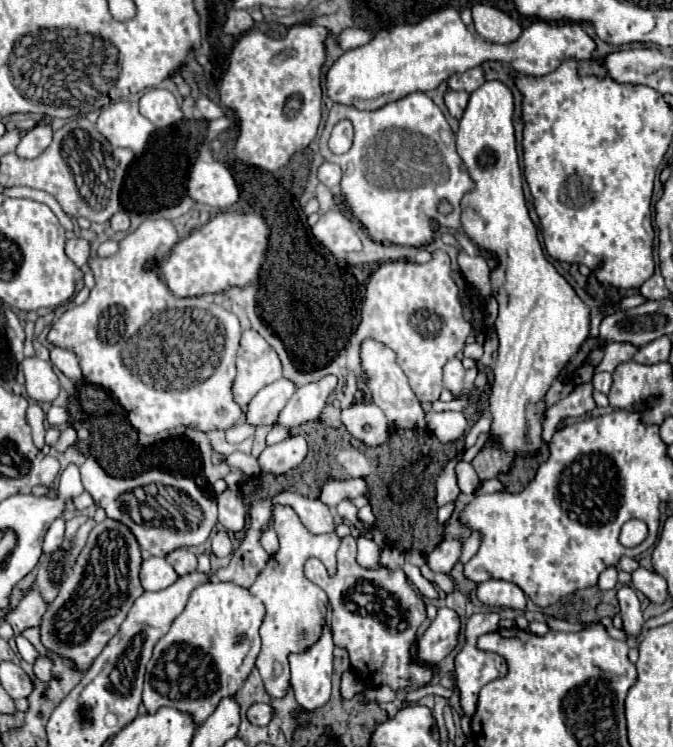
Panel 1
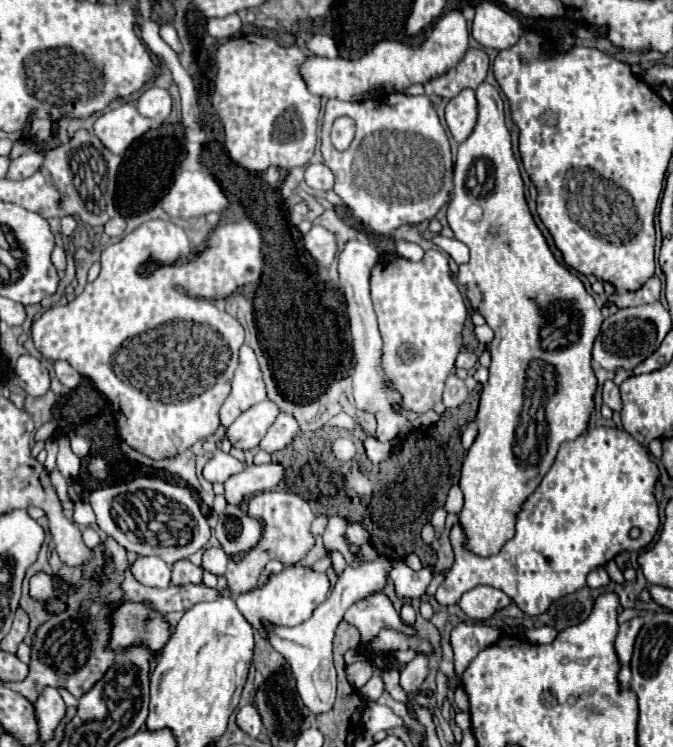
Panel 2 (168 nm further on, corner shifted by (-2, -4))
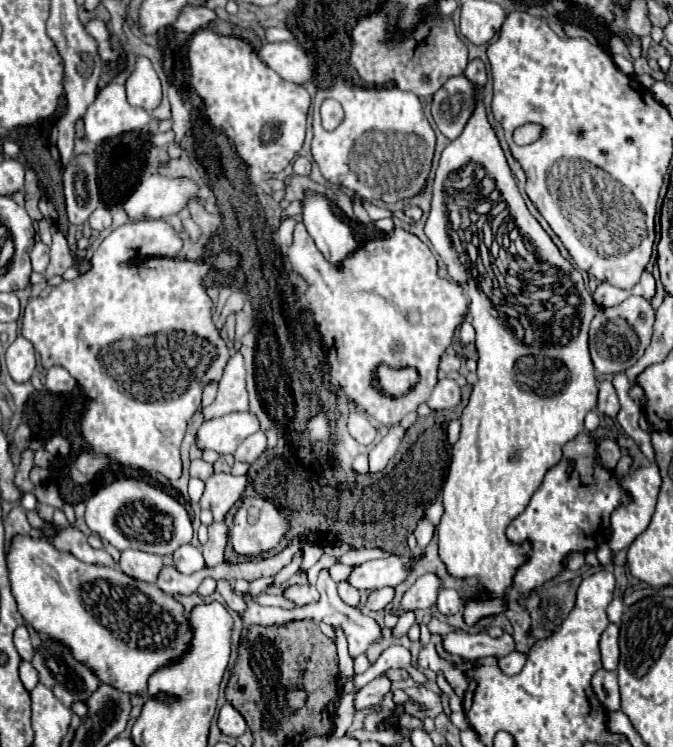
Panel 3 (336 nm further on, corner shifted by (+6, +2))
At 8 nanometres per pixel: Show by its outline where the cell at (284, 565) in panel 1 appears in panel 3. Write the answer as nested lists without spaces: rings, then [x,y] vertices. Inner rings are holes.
[[[290,586],[286,592],[284,592],[292,602],[296,602],[298,606],[304,606],[304,604],[310,604],[310,602],[318,602],[320,600],[320,594],[316,592],[314,586]]]

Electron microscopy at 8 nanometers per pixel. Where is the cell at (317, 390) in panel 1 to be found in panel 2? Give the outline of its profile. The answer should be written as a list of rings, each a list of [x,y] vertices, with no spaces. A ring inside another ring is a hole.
[[[280,414],[276,418],[276,422],[270,426],[268,434],[264,436],[264,440],[260,442],[260,448],[266,450],[266,452],[276,452],[276,450],[282,450],[288,442],[292,442],[292,438],[296,436],[298,432],[298,420],[290,414]]]

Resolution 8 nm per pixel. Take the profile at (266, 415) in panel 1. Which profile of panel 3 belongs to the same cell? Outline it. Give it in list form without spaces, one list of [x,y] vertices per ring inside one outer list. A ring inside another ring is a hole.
[[[250,412],[244,414],[226,414],[212,422],[204,422],[196,432],[196,446],[200,450],[216,450],[226,456],[236,450],[236,446],[246,440],[250,434],[258,432],[260,424],[252,418]]]

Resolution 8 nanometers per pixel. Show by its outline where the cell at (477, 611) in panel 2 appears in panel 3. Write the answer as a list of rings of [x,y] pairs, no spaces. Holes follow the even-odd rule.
[[[440,590],[438,600],[436,600],[436,608],[440,614],[448,616],[448,614],[458,614],[462,610],[464,600],[460,598],[460,594],[456,594],[456,590]]]

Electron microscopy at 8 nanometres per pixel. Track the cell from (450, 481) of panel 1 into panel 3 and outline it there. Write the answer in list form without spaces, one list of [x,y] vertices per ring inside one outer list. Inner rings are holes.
[[[422,518],[422,520],[418,522],[416,530],[414,530],[414,536],[416,536],[416,540],[418,540],[418,546],[424,548],[424,546],[430,544],[430,540],[432,540],[432,536],[434,536],[434,526],[432,526],[426,518]]]

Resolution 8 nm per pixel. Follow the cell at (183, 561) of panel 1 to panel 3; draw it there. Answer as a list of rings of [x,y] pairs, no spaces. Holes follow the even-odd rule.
[[[164,566],[158,574],[158,588],[164,590],[166,594],[174,596],[174,594],[192,594],[196,592],[198,584],[202,582],[204,576],[214,576],[214,578],[222,578],[218,576],[218,572],[222,572],[222,568],[212,568],[212,570],[200,570],[192,576],[186,576],[186,574],[180,574],[178,570],[172,570],[172,566]]]

